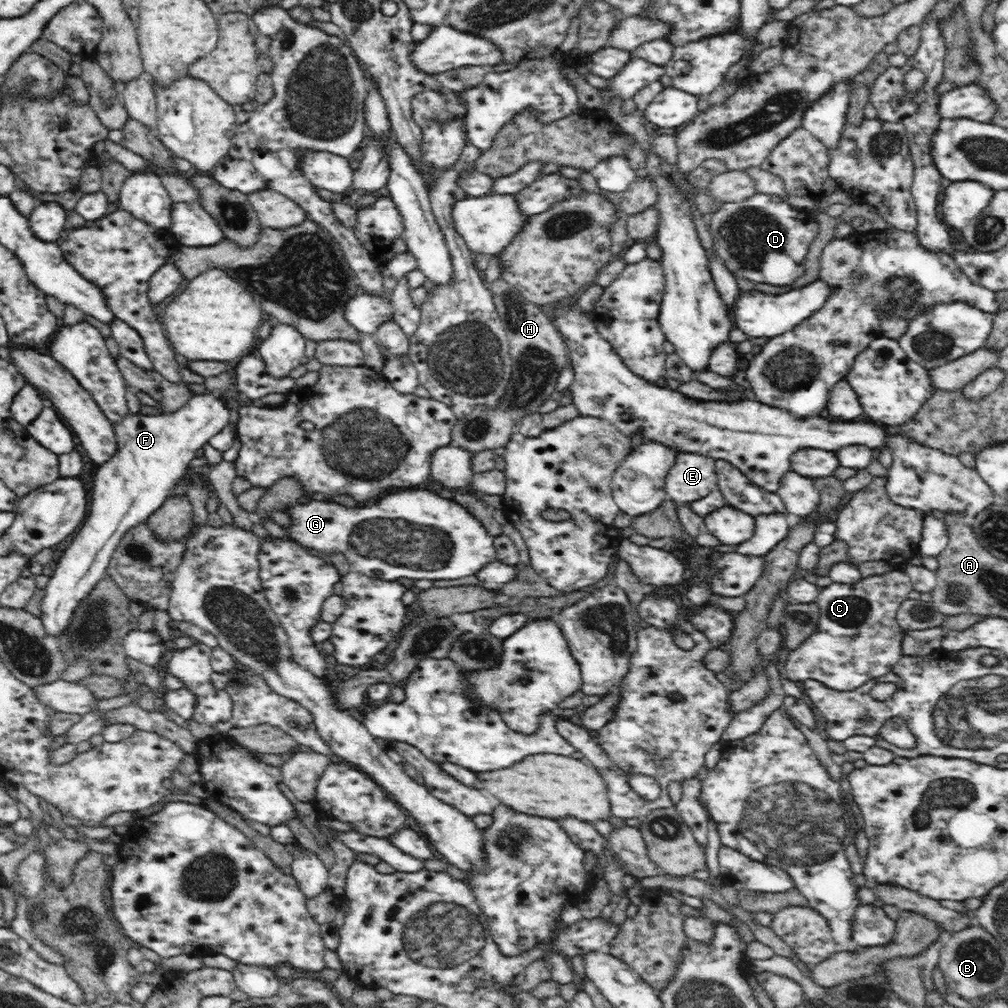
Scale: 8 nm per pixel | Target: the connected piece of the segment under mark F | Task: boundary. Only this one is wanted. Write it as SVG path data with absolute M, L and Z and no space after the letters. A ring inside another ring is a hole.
M207 393L192 395L182 408L174 412L158 413L158 415L129 412L122 420L113 425L117 449L109 462L99 465L94 473L93 497L90 502L92 514L88 514L80 532L74 536L70 546L64 550L56 569L49 572L51 578L45 589L40 614L42 624L49 635L57 637L70 627L71 620L75 616L75 608L106 576L107 568L121 539L129 530L143 524L164 504L168 497L172 496L175 486L187 473L189 462L197 457L196 451L208 443L215 434L222 432L222 428L228 424L228 420L230 420L230 409L226 407L226 402L217 393Z

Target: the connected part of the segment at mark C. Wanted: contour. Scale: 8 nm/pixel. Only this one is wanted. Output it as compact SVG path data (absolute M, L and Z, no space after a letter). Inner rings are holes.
M895 568L882 576L862 578L856 584L839 584L833 582L823 588L815 603L819 606L819 619L816 632L813 632L796 650L786 658L781 671L788 679L816 680L836 691L852 691L872 679L878 679L891 671L903 659L903 638L905 631L898 624L896 615L902 602L908 600L908 594L914 586L904 570Z

